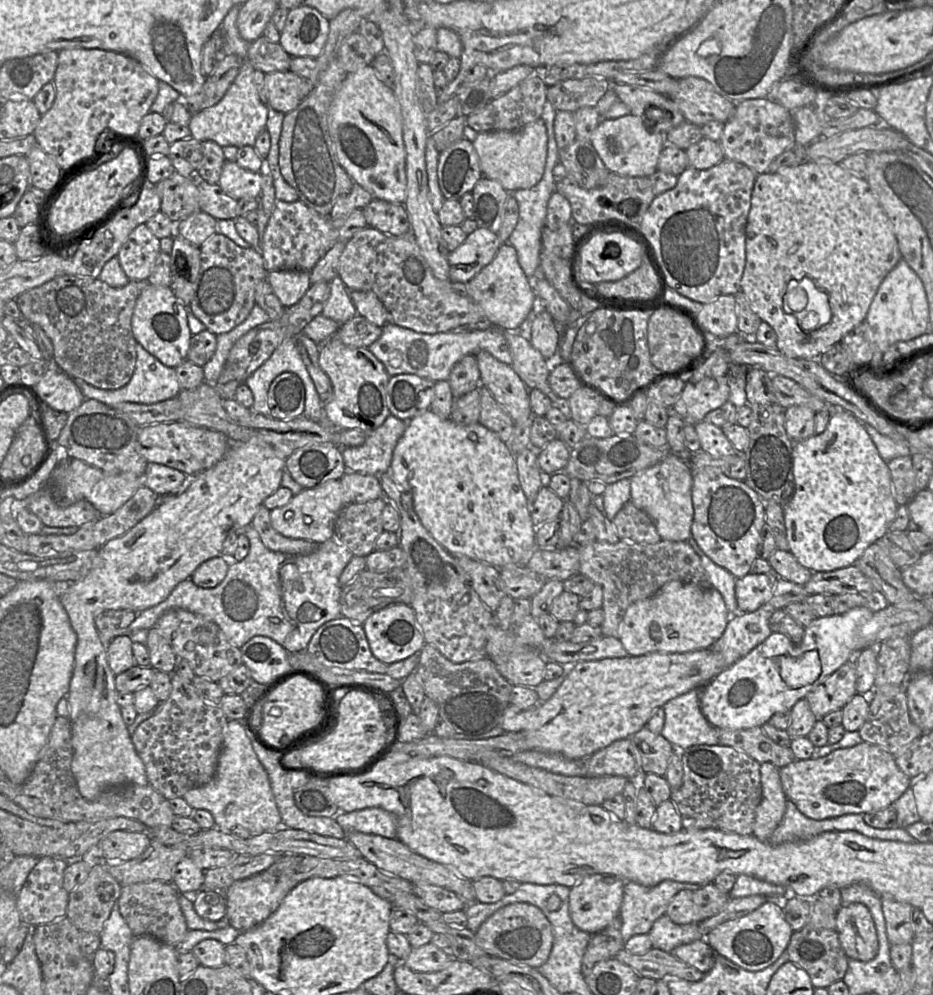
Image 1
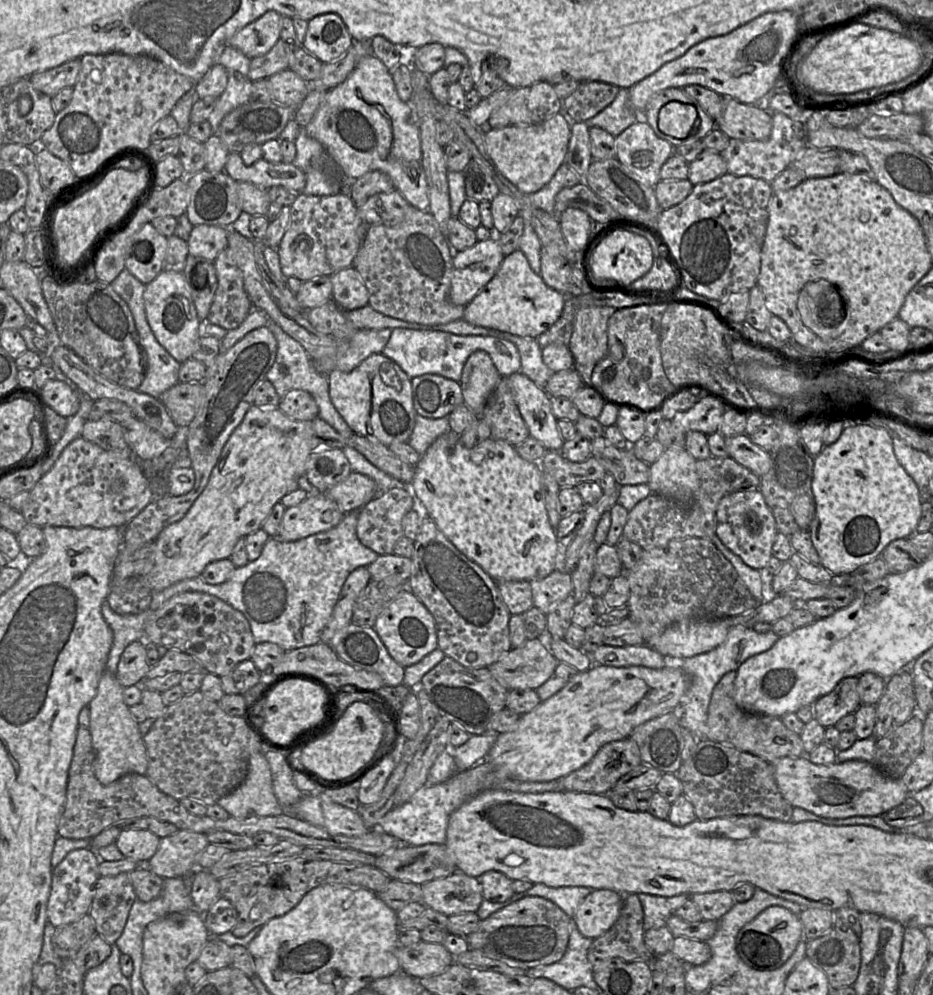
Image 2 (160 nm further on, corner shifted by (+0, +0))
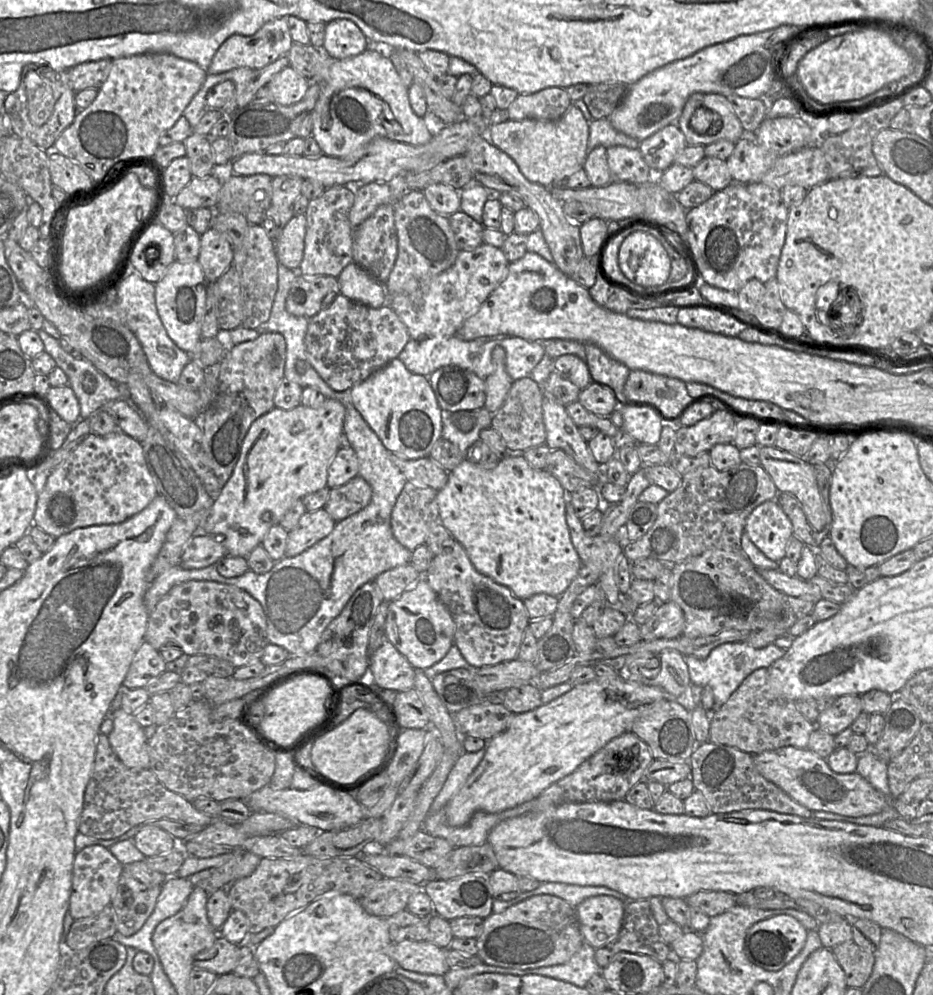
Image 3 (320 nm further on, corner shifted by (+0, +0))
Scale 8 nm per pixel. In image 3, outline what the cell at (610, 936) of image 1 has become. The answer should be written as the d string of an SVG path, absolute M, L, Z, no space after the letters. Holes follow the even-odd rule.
M648 900L626 902L618 935L606 946L595 949L595 961L604 968L620 952L647 955L660 963L673 959L671 945L661 939L658 929Z

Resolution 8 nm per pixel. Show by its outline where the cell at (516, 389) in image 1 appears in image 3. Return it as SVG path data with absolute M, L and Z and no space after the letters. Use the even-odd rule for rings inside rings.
M545 398L542 401L543 422L546 431L545 445L550 450L562 450L577 464L596 476L596 488L608 482L599 479L600 464L594 459L578 426L569 417L565 406Z

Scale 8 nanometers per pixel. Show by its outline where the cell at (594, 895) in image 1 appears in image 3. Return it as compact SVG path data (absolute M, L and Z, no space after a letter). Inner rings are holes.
M608 895L587 898L575 908L582 938L594 949L606 946L618 935L625 903Z

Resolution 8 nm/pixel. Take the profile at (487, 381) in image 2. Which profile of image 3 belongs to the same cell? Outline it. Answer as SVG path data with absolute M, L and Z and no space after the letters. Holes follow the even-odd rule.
M494 347L491 353L493 371L484 379L485 403L484 408L495 413L502 406L513 380L505 370L505 351L501 347Z

